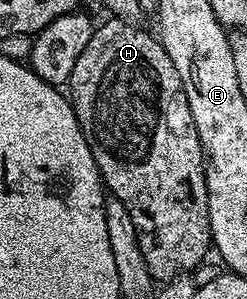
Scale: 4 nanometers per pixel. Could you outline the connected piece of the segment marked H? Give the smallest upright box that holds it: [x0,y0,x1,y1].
[68,16,211,279]

